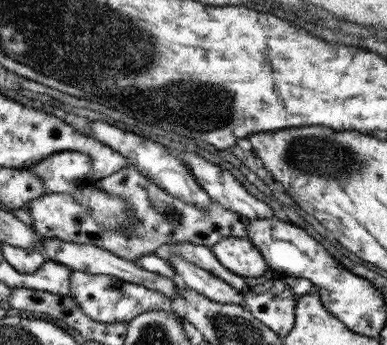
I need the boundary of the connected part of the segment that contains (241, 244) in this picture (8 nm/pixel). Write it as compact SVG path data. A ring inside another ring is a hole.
M226 237L212 247L212 252L224 267L238 276L262 276L270 266L250 239Z

